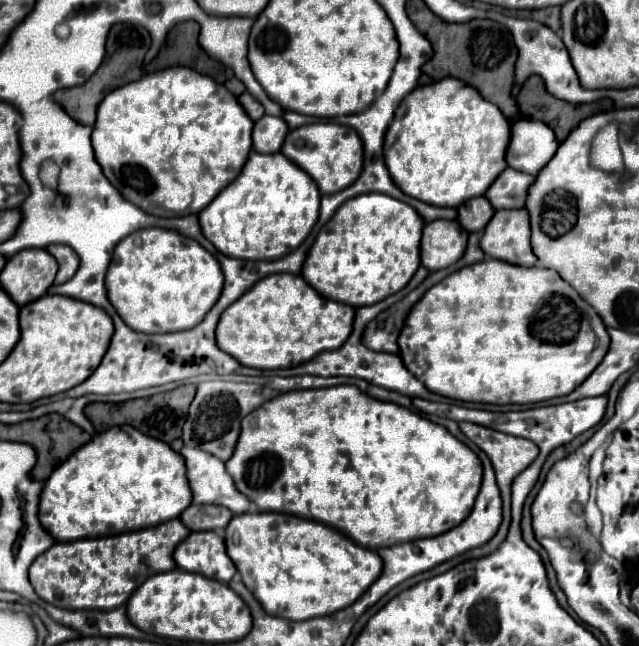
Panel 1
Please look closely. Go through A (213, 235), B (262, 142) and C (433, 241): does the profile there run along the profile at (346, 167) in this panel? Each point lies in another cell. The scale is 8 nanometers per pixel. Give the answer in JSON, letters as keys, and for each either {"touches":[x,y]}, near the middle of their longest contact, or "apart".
{"A":{"touches":[302,171]},"B":{"touches":[283,141]},"C":"apart"}

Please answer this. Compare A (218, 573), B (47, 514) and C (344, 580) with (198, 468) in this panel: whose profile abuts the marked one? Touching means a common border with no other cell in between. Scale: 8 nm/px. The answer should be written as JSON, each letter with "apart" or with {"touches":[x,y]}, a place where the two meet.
{"A":"apart","B":{"touches":[186,476]},"C":{"touches":[241,513]}}

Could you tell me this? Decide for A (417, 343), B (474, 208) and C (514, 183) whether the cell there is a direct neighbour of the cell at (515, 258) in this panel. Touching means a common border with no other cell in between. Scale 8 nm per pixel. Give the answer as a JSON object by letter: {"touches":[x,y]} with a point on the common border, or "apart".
{"A":{"touches":[510,262]},"B":{"touches":[488,221]},"C":{"touches":[509,208]}}

